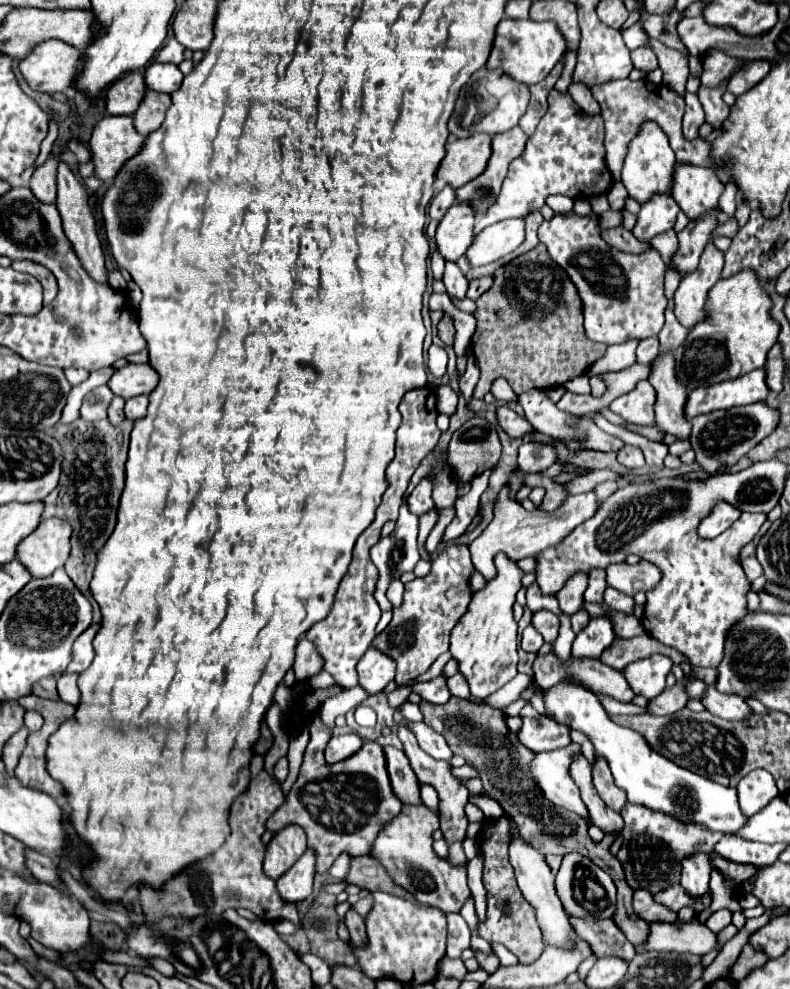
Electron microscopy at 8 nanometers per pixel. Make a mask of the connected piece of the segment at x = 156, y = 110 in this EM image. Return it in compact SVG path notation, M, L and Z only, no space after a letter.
M147 91L147 95L143 97L143 103L133 115L135 129L141 135L149 135L151 131L155 131L163 123L165 111L169 109L169 105L171 105L171 97L167 93Z

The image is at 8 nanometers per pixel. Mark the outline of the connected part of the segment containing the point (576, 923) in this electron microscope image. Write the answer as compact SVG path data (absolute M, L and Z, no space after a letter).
M567 915L567 917L575 935L589 941L597 957L617 955L621 959L631 961L633 955L637 953L635 947L627 943L627 937L623 935L623 931L615 927L613 919L595 919L595 923L591 923L587 919L575 919L575 915Z

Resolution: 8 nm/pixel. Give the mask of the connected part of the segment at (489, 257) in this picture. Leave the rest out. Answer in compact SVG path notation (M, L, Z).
M507 219L495 225L485 227L481 233L475 235L471 247L467 249L465 257L469 267L483 267L489 265L513 249L517 249L525 239L525 223L523 219Z

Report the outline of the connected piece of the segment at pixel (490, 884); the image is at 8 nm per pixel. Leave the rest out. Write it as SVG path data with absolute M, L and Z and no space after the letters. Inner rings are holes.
M507 817L485 819L477 833L477 845L483 855L483 885L487 889L487 915L485 921L479 921L477 933L489 943L505 945L513 955L517 955L519 963L533 963L545 949L543 931L537 923L535 909L517 887L515 873L509 861L509 845L511 845L511 823Z

